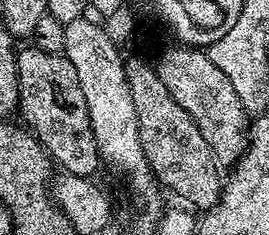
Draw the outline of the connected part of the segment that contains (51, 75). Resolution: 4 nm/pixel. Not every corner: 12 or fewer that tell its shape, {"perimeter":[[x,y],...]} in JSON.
{"perimeter":[[17,53],[18,110],[63,173],[102,166],[74,64]]}

